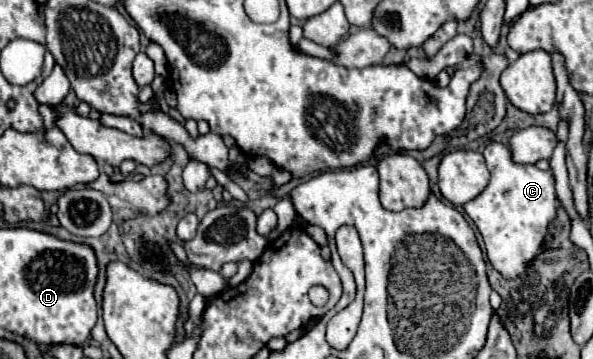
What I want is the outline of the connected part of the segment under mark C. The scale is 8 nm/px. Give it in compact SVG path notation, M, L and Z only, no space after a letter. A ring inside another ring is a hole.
M496 141L486 145L484 159L492 175L490 183L476 199L464 205L464 211L478 227L492 267L506 279L518 279L530 271L534 259L542 253L548 225L556 219L554 175L540 171L536 165L514 163L510 149Z

